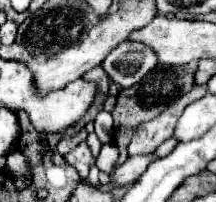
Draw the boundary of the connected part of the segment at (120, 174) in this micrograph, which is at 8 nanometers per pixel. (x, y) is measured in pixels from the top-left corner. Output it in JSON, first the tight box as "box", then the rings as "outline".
{"box":[112,153,156,185],"outline":[[[148,153],[148,155],[134,155],[130,157],[122,167],[112,171],[112,177],[116,181],[116,185],[132,185],[146,169],[148,165],[156,159],[156,153]]]}

